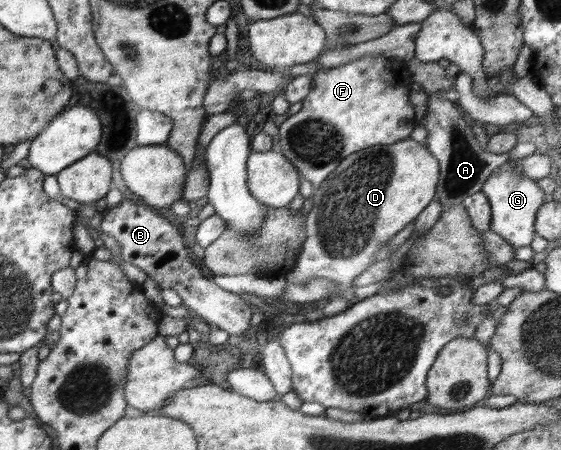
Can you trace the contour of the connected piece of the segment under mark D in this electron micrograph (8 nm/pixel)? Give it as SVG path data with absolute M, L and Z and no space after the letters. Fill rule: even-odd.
M411 138L398 141L387 146L373 146L361 152L353 152L347 156L321 186L315 188L313 205L306 215L305 243L296 265L285 276L293 284L305 284L312 278L334 280L338 284L338 294L352 286L353 280L367 266L375 262L374 256L398 232L409 223L413 223L417 215L433 200L439 179L439 164L428 151L424 143L417 143Z

